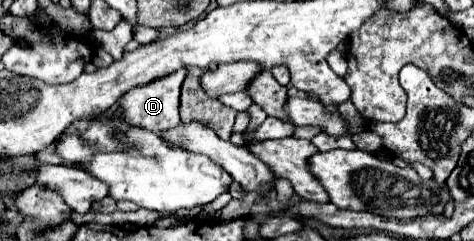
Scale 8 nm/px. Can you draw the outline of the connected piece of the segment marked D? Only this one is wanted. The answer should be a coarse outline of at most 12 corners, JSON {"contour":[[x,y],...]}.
{"contour":[[187,68],[129,90],[123,116],[163,132],[179,124]]}

